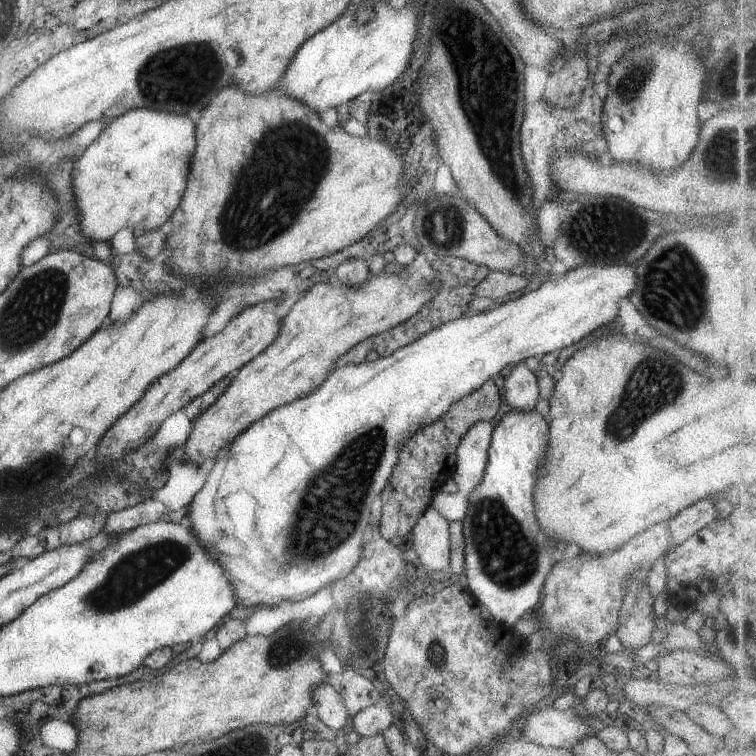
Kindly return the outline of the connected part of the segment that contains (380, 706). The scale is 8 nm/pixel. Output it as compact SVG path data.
M390 699L362 708L351 716L352 730L365 738L380 734L392 722L396 722L396 708Z

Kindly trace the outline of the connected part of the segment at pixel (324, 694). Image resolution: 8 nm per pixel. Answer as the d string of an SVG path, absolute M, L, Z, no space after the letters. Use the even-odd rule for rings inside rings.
M327 683L312 688L311 702L317 714L315 717L331 730L339 730L349 718L339 693Z

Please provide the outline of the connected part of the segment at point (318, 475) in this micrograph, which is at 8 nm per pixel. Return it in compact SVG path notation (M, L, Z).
M623 262L621 264L582 264L553 280L543 280L539 288L515 298L515 300L495 304L493 309L485 312L470 313L443 323L412 343L402 345L401 348L391 351L387 356L378 357L373 361L347 363L337 367L325 377L325 380L313 392L289 404L270 410L265 416L252 422L229 443L229 450L225 452L221 460L217 460L213 464L213 468L205 476L203 486L198 488L195 496L188 504L190 508L188 519L191 523L189 528L196 541L203 545L202 547L214 561L219 563L225 578L232 586L234 599L238 600L237 604L254 608L259 605L270 607L281 601L303 600L311 594L315 594L324 584L345 576L360 559L363 546L361 536L363 536L365 526L369 522L369 507L386 485L403 443L417 429L427 426L440 414L443 414L447 408L450 408L451 403L483 386L483 382L493 380L499 373L501 375L501 370L505 366L512 367L519 362L524 362L528 357L539 359L554 350L566 348L581 340L589 332L593 332L595 328L611 322L617 314L617 300L627 298L633 288L635 288L635 272L631 266L627 266Z

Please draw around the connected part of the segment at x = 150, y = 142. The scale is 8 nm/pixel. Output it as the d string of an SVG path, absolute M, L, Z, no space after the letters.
M129 109L122 115L107 122L101 132L87 145L87 148L72 162L71 176L73 176L73 194L75 194L74 202L77 210L77 222L80 228L80 234L85 236L88 242L109 242L115 232L119 232L122 228L132 228L136 234L152 231L153 229L161 229L166 227L173 211L179 206L182 192L187 182L187 173L190 169L190 160L194 151L195 137L194 125L185 115L174 115L163 111L154 111L151 109Z

